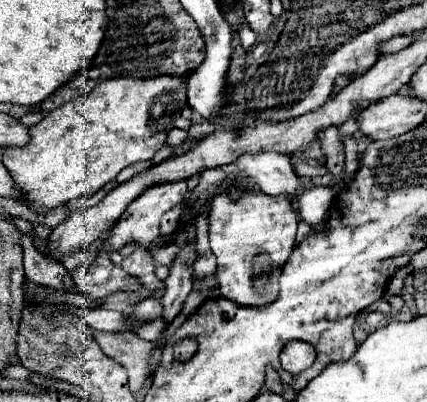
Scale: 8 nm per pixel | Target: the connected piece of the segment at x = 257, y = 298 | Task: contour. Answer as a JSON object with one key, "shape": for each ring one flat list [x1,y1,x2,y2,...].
{"shape":[[232,189,224,195,218,195,212,201,212,213,208,221,210,221,210,247,218,263,216,281,220,295,244,307,272,303,274,291,260,293,254,287,252,259,256,255,266,253,270,257,272,271,278,271,288,261,288,255,296,245,296,225,298,225,290,199,284,199,282,195,272,197,264,193,252,197,250,189]]}

